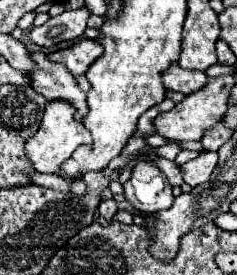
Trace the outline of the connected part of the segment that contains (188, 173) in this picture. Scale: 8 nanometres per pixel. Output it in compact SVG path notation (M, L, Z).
M202 151L196 159L184 163L180 167L182 171L182 177L184 181L190 185L190 187L198 187L202 183L206 183L206 179L210 177L212 169L216 167L218 163L218 153L208 153L208 151Z

